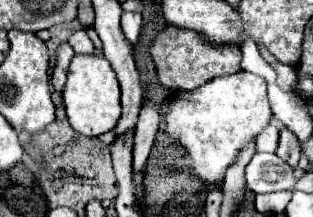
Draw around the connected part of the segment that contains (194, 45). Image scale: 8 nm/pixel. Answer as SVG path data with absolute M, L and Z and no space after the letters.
M167 25L155 37L151 45L151 57L157 67L159 83L169 91L193 91L215 77L241 71L241 53L237 45L209 45L209 41L201 33L171 25Z

